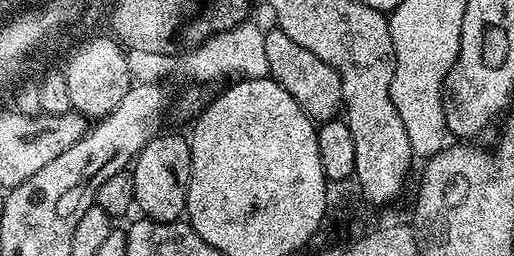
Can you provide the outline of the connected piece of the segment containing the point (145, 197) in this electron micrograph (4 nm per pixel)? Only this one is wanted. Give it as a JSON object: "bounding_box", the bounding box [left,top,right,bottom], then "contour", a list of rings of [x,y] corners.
{"bounding_box":[131,134,191,223],"contour":[[[165,134],[154,135],[131,164],[135,185],[133,201],[136,210],[144,218],[154,219],[160,223],[175,223],[185,215],[187,189],[191,177],[191,149],[184,134],[182,136]]]}

